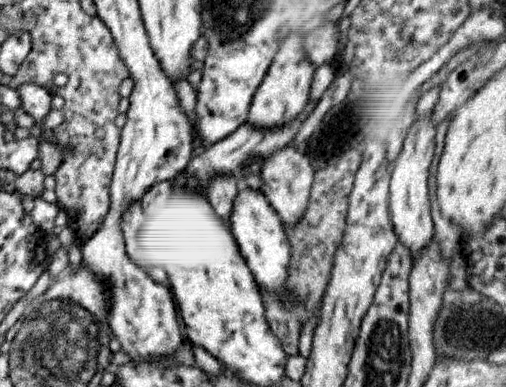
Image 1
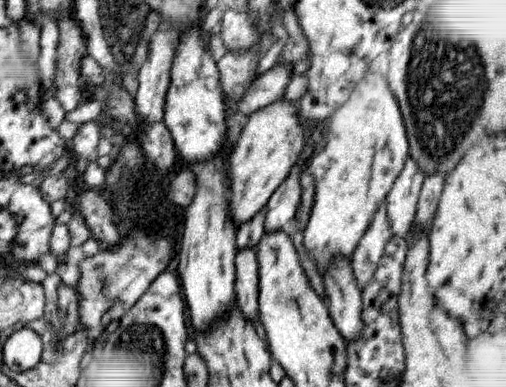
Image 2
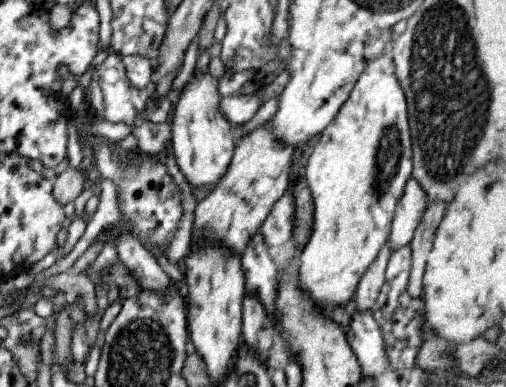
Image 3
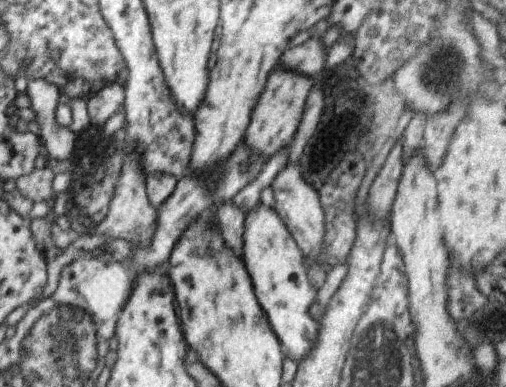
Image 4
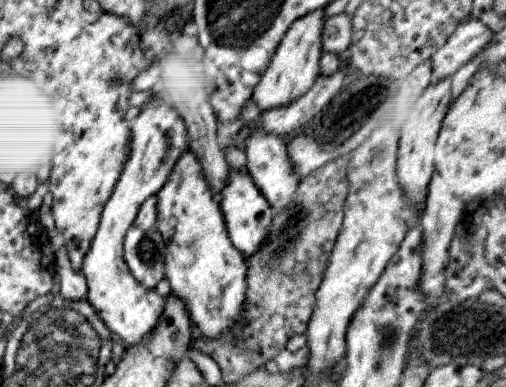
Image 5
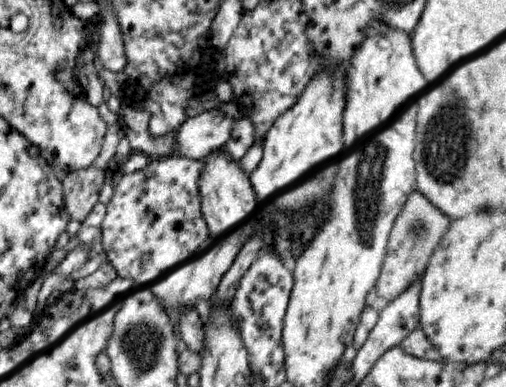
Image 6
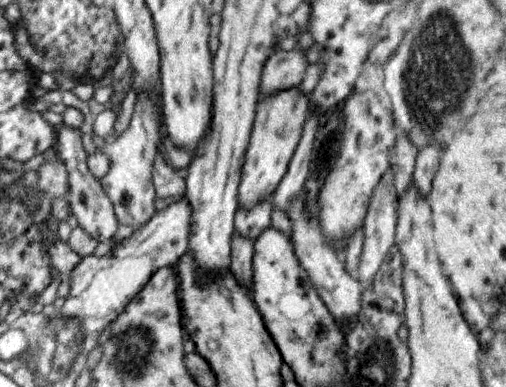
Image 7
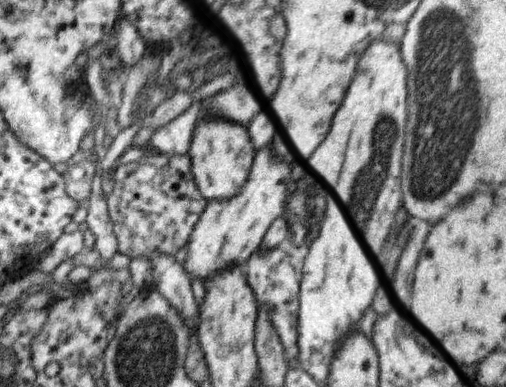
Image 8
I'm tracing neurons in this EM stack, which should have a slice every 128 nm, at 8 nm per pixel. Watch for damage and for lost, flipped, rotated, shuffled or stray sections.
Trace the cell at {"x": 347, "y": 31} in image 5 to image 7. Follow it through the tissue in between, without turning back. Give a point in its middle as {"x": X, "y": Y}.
{"x": 285, "y": 69}

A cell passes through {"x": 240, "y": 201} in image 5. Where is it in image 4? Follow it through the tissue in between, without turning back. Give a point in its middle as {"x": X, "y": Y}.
{"x": 277, "y": 268}

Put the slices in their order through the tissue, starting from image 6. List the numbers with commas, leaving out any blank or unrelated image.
6, 8, 3, 2, 7, 4, 1, 5

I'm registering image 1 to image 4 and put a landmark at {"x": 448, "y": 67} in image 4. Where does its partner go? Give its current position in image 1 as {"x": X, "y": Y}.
{"x": 449, "y": 65}

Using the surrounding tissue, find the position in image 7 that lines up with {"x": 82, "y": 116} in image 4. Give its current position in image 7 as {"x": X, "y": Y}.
{"x": 85, "y": 111}

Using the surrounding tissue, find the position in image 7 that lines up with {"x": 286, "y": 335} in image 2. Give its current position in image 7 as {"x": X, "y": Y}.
{"x": 292, "y": 337}

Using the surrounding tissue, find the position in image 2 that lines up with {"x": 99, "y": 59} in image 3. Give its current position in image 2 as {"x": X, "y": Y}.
{"x": 95, "y": 62}

